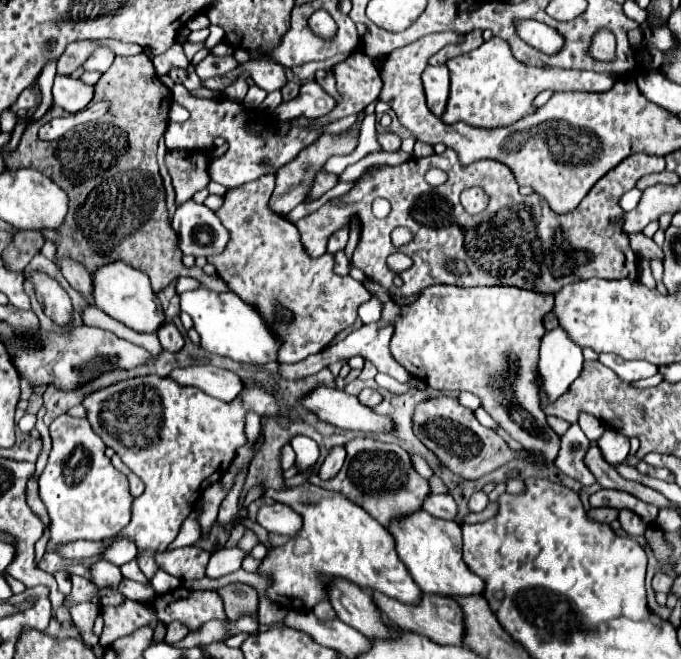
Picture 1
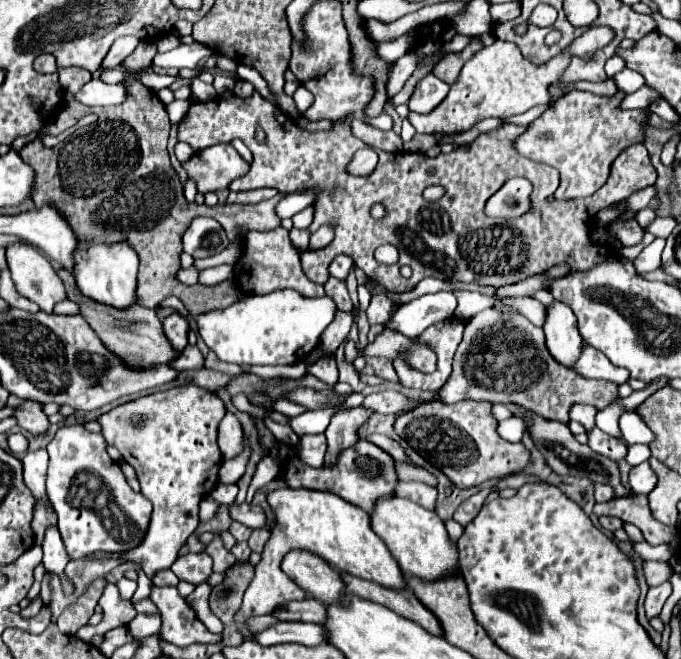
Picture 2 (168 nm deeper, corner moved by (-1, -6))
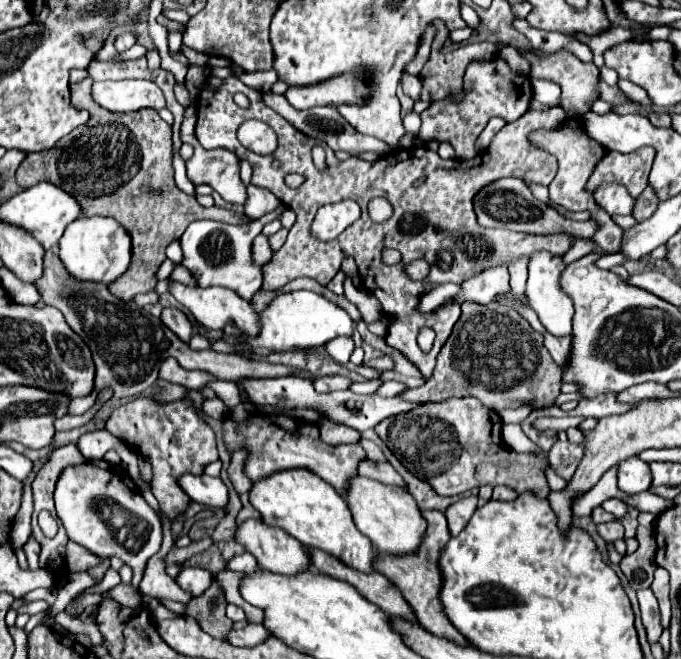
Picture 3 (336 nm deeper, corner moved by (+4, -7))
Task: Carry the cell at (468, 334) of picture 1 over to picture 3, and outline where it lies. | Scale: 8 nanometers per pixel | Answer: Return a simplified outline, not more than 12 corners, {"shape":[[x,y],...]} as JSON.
{"shape":[[349,276],[345,298],[359,308],[365,324],[383,314],[379,300],[357,290]]}

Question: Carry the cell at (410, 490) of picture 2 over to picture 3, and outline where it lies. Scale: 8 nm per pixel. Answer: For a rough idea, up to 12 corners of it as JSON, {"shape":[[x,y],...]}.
{"shape":[[361,462],[359,474],[387,486],[407,488],[387,462]]}

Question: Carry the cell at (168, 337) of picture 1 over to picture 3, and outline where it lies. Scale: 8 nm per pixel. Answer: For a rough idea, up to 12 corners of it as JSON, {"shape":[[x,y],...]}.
{"shape":[[165,308],[163,322],[179,340],[189,342],[193,326],[181,310]]}

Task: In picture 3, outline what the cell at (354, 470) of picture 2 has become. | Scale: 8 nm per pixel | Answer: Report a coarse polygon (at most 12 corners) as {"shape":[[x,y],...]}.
{"shape":[[255,412],[225,444],[249,450],[253,482],[305,468],[345,496],[367,460],[361,444],[329,446],[315,424]]}

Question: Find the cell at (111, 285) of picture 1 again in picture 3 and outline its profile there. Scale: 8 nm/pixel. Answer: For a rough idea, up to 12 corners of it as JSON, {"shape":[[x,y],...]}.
{"shape":[[81,216],[59,258],[81,282],[111,286],[131,264],[131,240],[113,218]]}

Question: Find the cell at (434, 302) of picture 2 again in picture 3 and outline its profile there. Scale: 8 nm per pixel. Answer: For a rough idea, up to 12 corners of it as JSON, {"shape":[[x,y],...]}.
{"shape":[[505,266],[485,270],[459,286],[447,304],[489,304],[509,288]]}

